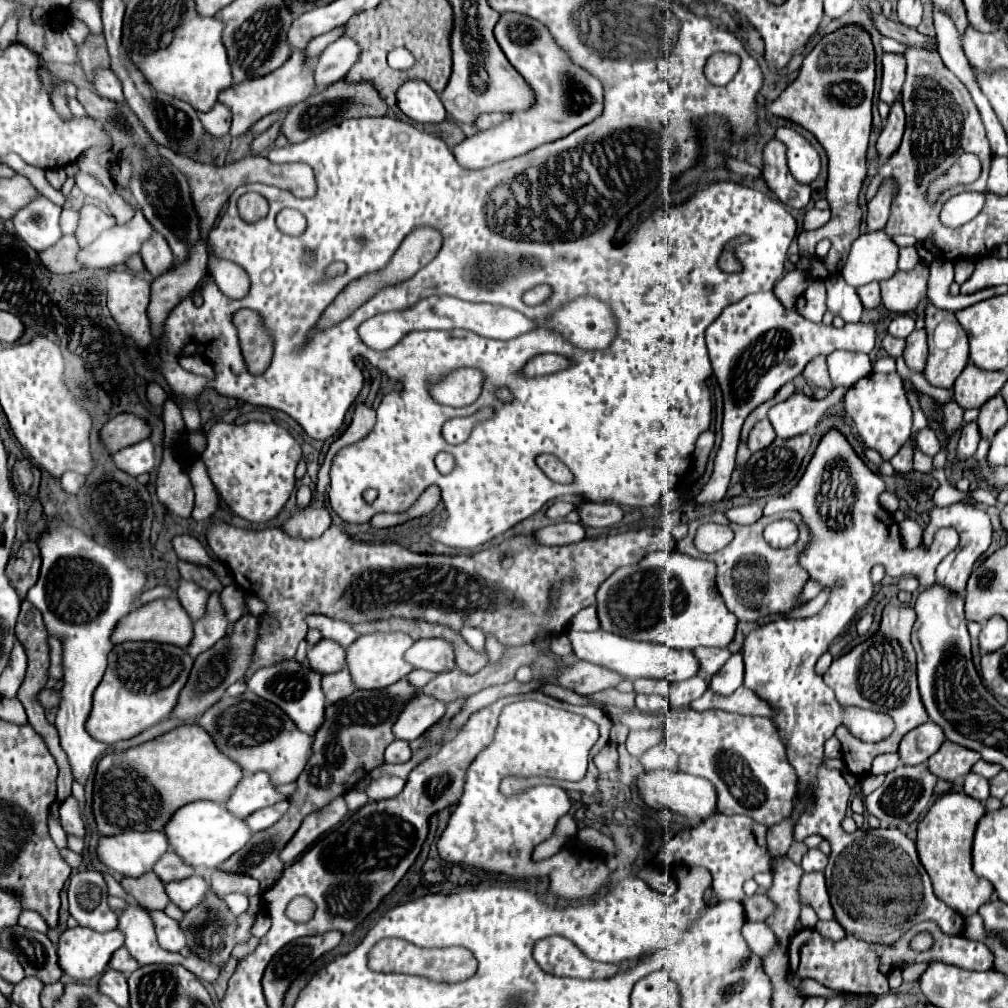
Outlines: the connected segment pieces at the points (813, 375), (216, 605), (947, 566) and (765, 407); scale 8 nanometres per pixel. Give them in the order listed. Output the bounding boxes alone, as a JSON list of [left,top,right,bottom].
[[803,356,833,388],[187,592,227,658],[925,502,993,594],[741,400,775,440]]

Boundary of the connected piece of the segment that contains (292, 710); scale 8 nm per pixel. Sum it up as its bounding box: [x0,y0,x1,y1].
[247,660,325,736]

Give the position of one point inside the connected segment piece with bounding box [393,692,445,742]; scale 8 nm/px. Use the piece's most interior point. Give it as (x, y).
(423, 711)

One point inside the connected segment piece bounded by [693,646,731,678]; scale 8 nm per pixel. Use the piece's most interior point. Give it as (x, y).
(711, 659)

